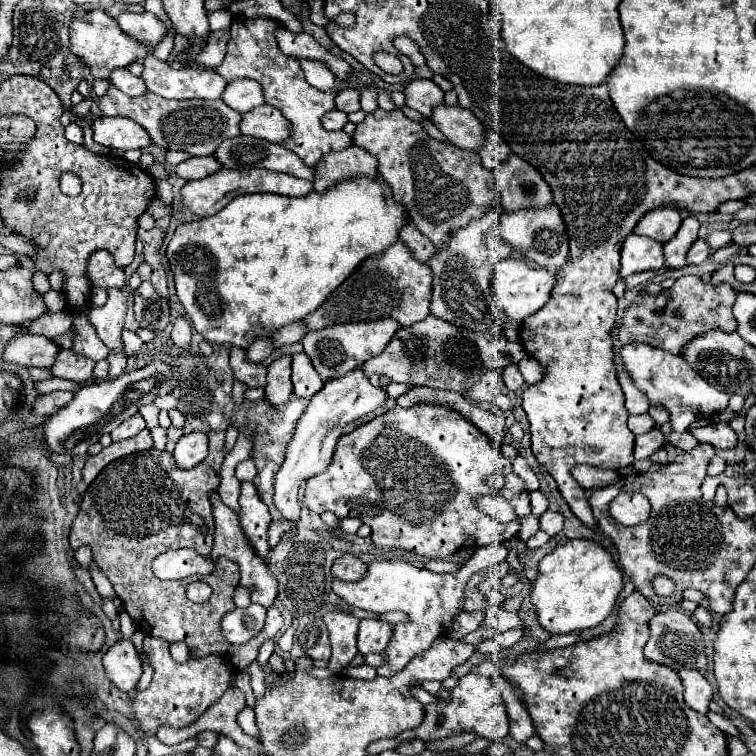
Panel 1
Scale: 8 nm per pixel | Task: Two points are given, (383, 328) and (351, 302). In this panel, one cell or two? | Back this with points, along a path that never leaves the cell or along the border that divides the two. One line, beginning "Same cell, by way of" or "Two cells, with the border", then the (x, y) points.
Two cells, with the border (308, 332), (321, 330), (339, 323), (374, 321), (385, 317), (392, 317), (400, 326)

